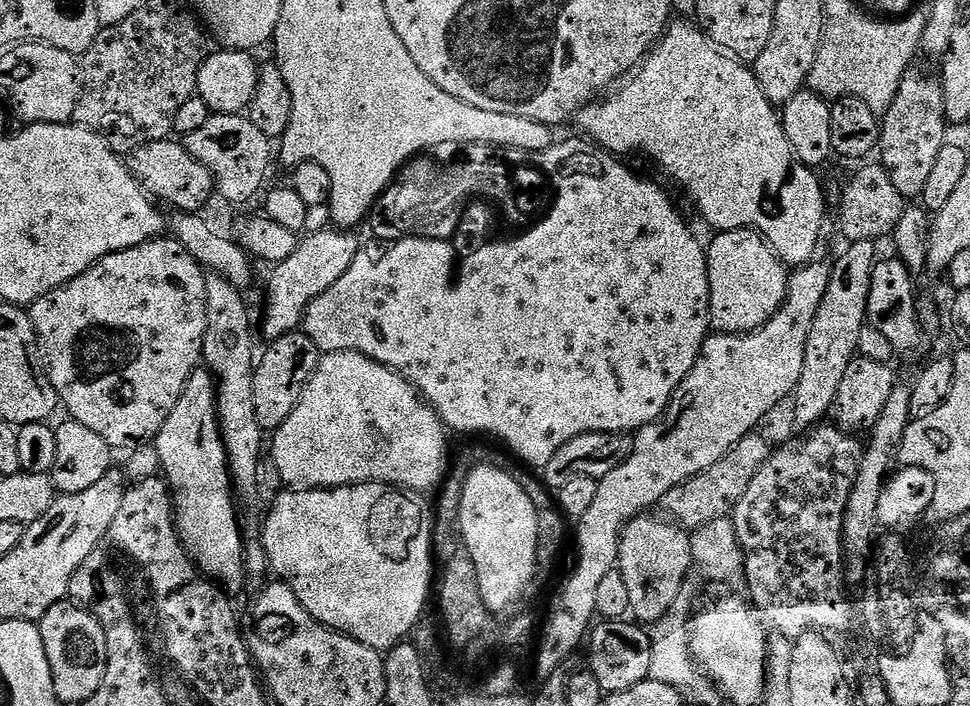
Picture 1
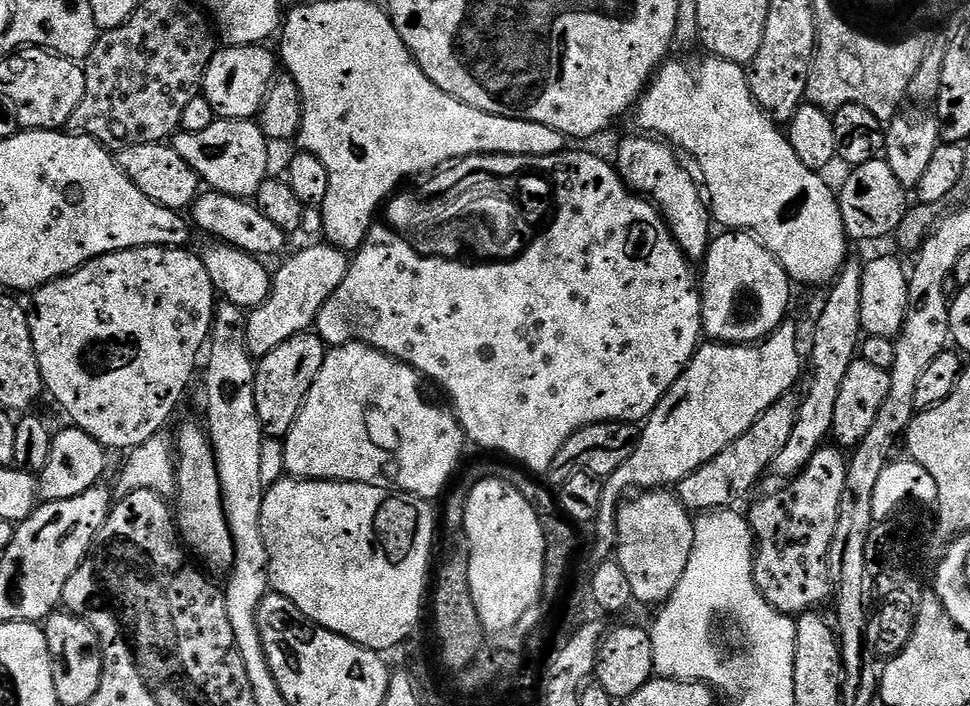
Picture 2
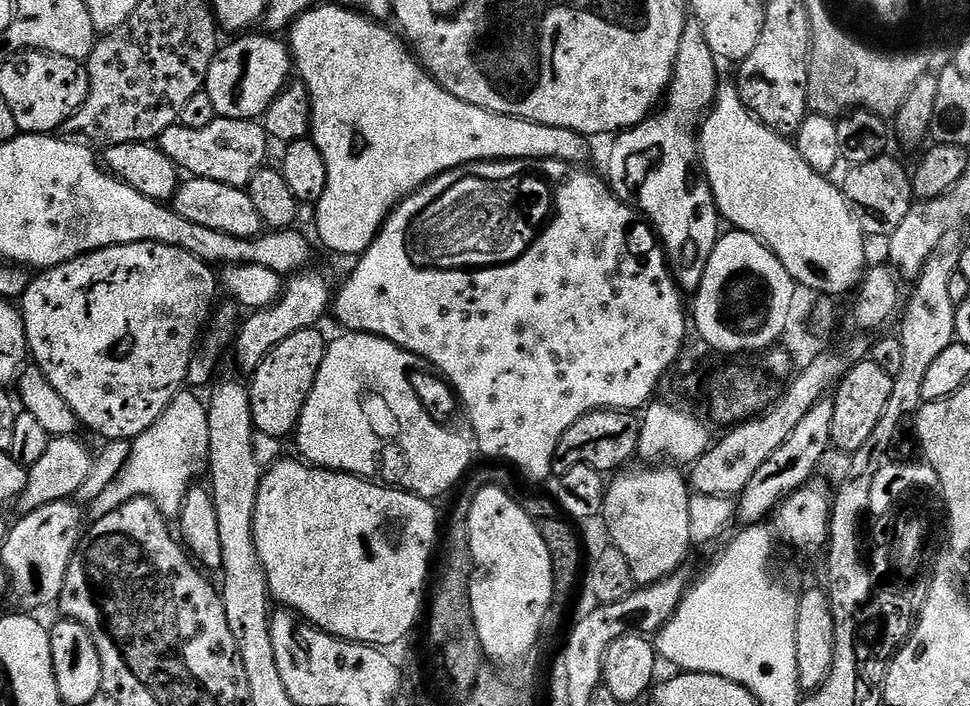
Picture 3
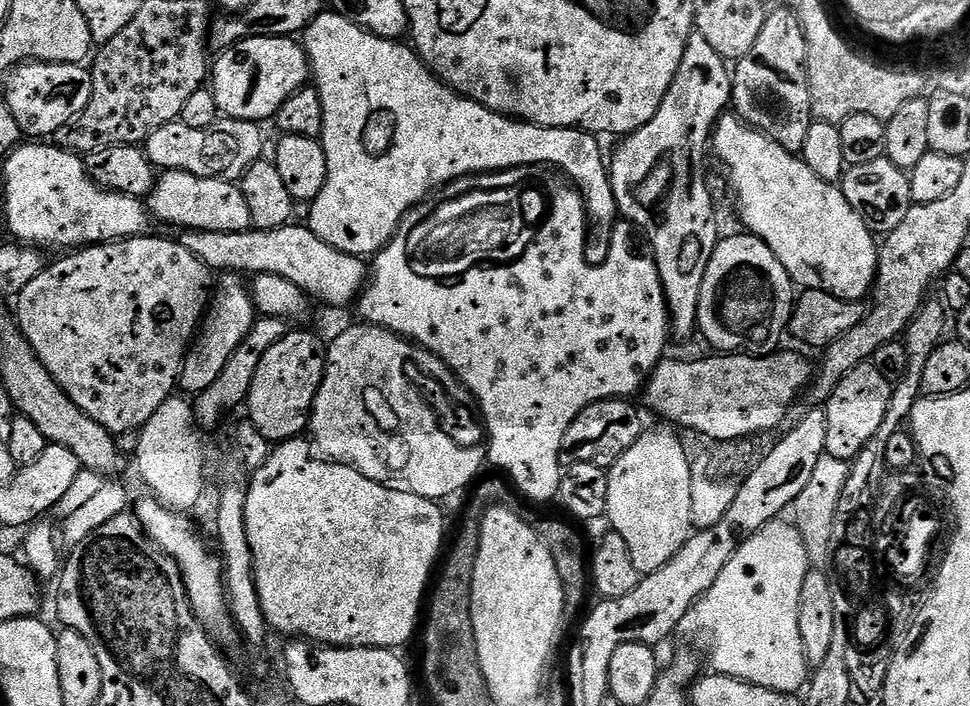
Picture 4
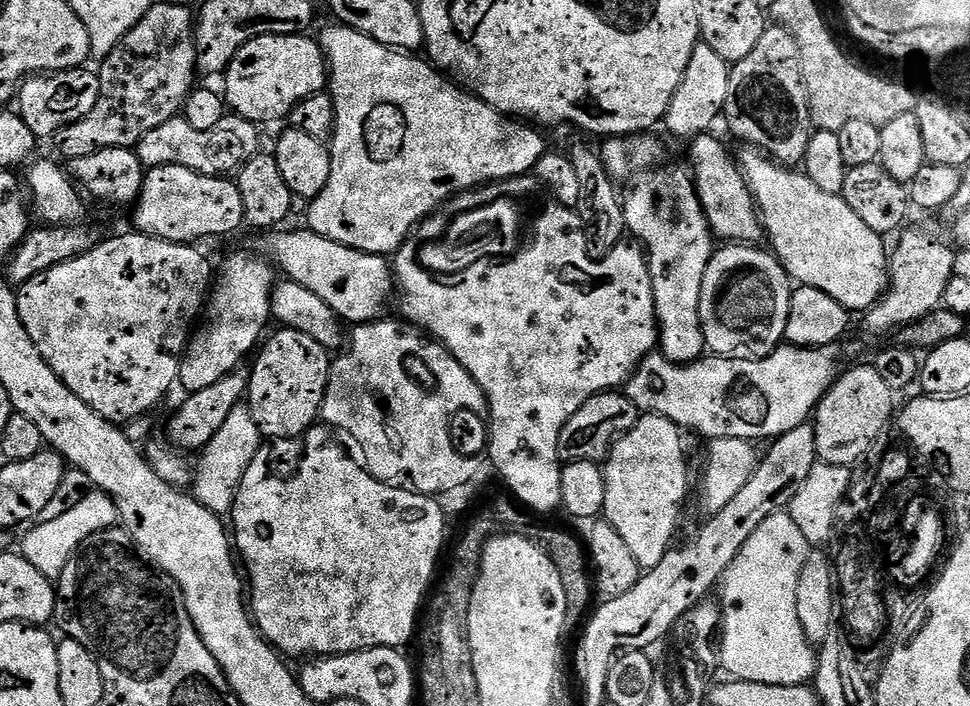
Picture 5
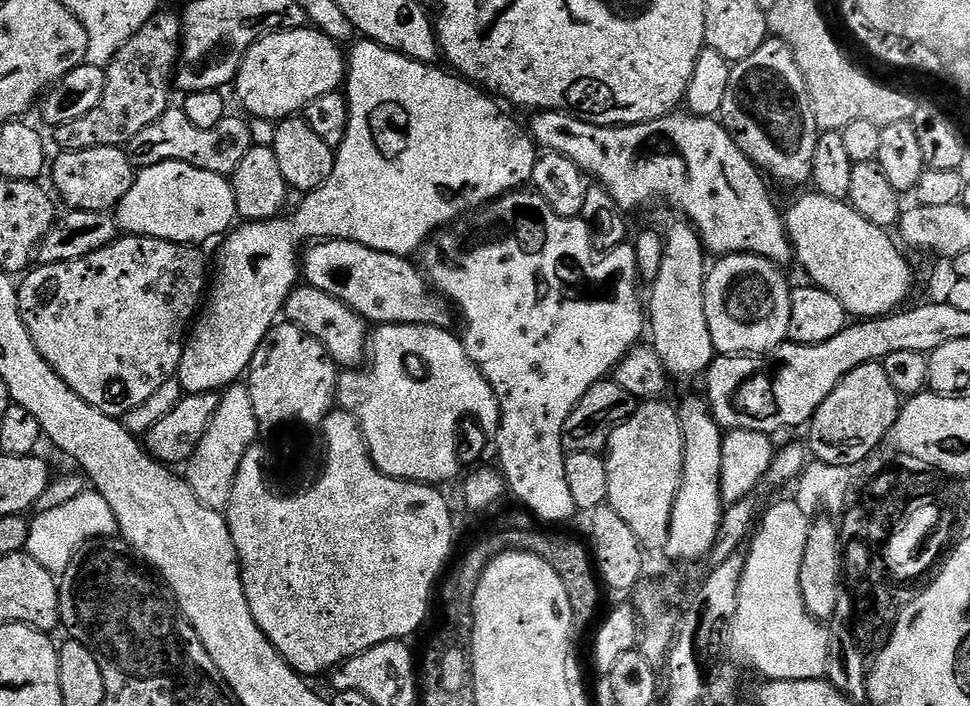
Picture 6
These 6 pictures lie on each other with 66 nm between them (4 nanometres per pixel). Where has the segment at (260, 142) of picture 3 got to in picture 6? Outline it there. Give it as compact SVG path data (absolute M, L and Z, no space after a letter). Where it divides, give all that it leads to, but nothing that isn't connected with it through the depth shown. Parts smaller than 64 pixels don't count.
M172 106L162 114L162 118L158 118L158 122L146 126L142 134L134 134L134 138L126 146L126 151L137 169L181 160L195 168L231 177L238 162L242 162L242 158L246 158L246 154L254 147L249 121L244 120L229 115L222 122L218 122L214 130L198 130L198 126L194 126L194 122L186 118L183 107Z

